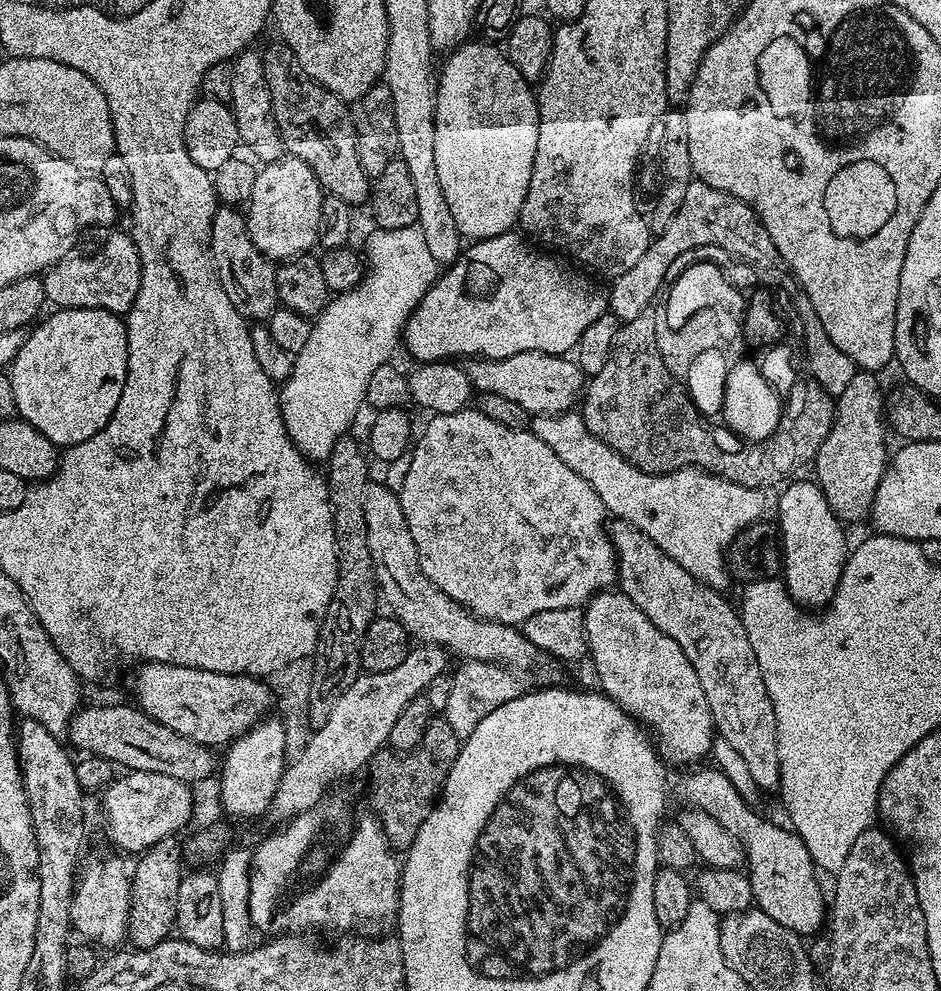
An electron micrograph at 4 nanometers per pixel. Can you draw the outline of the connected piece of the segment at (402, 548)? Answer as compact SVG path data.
M370 482L364 491L364 509L366 510L366 542L370 546L370 558L376 567L376 583L379 595L389 604L391 615L400 621L401 626L408 631L413 641L422 644L436 644L453 657L460 656L464 660L481 660L487 664L507 666L512 670L520 668L536 668L543 660L545 653L525 638L519 627L511 624L499 624L493 620L484 620L480 616L454 602L446 594L439 592L436 587L422 574L420 563L416 558L414 540L410 538L410 530L406 526L406 514L402 514L399 495L392 492L384 484Z

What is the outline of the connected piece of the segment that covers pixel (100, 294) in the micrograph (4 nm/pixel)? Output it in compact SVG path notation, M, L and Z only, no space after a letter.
M116 232L93 256L69 255L43 273L44 298L49 305L61 308L97 308L117 314L132 309L138 286L142 282L142 266L131 235Z

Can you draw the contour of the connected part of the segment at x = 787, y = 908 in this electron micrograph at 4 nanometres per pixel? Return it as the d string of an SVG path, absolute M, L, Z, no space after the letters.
M716 768L692 770L684 780L684 796L691 807L701 808L710 818L722 822L734 838L744 847L744 859L747 867L757 868L768 875L768 892L757 891L754 904L761 912L765 912L774 922L778 922L786 930L795 932L801 938L815 937L820 931L820 923L826 920L826 892L820 889L821 877L815 862L810 858L810 850L802 842L802 838L787 827L779 828L768 820L763 820L750 805L744 801L736 784L724 772Z

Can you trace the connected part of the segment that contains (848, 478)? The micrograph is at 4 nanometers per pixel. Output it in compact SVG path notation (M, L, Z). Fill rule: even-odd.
M857 370L850 386L835 401L831 424L814 459L815 483L820 485L830 510L842 522L860 520L872 511L874 494L888 467L890 448L884 445L886 433L886 392L880 389L881 377L875 372Z

